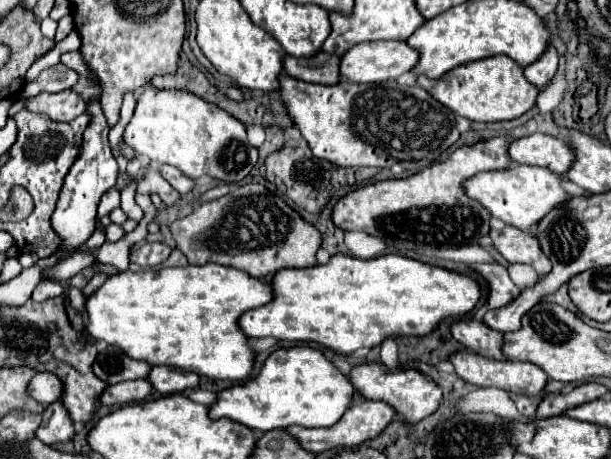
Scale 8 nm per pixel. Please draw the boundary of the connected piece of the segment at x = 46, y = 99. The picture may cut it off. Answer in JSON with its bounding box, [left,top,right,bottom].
[25,90,86,122]

